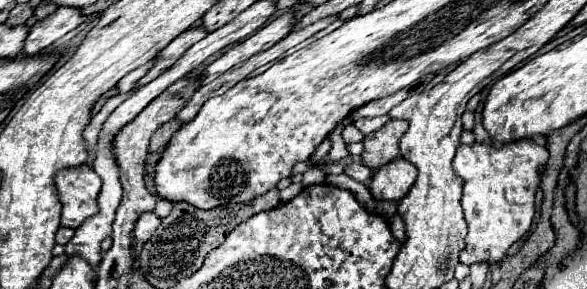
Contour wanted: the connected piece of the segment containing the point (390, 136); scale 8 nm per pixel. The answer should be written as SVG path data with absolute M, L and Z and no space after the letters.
M389 120L377 132L365 136L365 150L361 154L363 164L369 168L379 168L399 156L399 140L407 132L407 120Z

